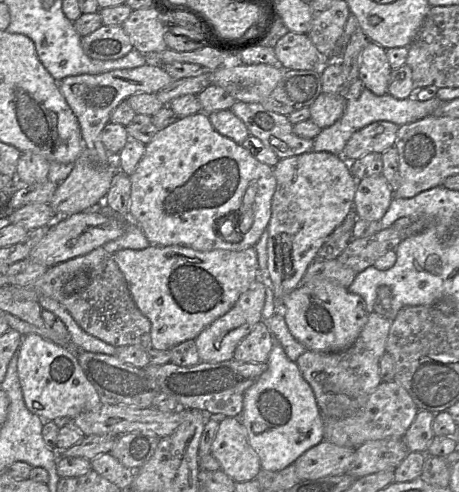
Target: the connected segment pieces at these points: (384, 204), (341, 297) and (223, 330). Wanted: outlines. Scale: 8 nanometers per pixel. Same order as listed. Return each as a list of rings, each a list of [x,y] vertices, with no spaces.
[[[383,175],[369,176],[358,181],[355,207],[359,218],[380,221],[394,198],[394,192]]]
[[[328,280],[300,284],[282,299],[284,320],[292,336],[306,349],[338,353],[356,342],[368,321],[369,312],[363,297]]]
[[[256,280],[249,289],[242,293],[235,305],[223,316],[212,322],[195,339],[200,360],[203,362],[223,362],[232,360],[237,345],[262,321],[262,310],[266,299],[264,281]]]

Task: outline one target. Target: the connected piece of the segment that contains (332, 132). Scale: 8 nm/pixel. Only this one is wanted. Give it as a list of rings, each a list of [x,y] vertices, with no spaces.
[[[364,88],[357,99],[347,100],[343,115],[331,126],[323,128],[313,139],[312,151],[329,152],[338,156],[343,155],[343,150],[351,136],[363,127],[376,121],[390,121],[398,126],[416,122],[432,113],[443,103],[437,96],[426,101],[420,101],[412,97],[397,99],[390,94],[377,96]]]

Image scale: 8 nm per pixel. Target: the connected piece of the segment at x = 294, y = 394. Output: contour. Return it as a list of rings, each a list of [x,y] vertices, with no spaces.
[[[274,342],[267,360],[267,369],[260,378],[244,393],[241,422],[246,428],[248,441],[257,453],[262,469],[279,471],[293,464],[302,454],[324,440],[323,416],[318,407],[315,394],[303,378],[296,364],[291,361],[282,346]]]

